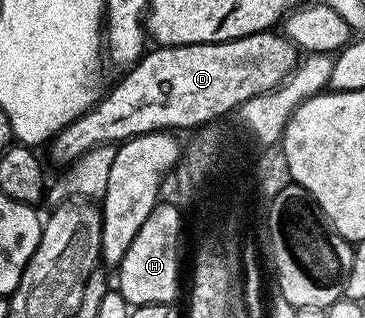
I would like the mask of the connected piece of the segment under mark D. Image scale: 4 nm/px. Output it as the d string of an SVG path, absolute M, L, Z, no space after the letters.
M274 31L250 35L249 38L229 43L152 49L124 75L125 80L119 83L107 98L105 96L91 112L54 136L48 143L47 154L55 165L69 168L79 162L86 153L101 145L124 144L146 134L168 130L191 132L212 125L233 110L238 111L252 99L283 86L299 64L297 56L299 50L294 43Z

